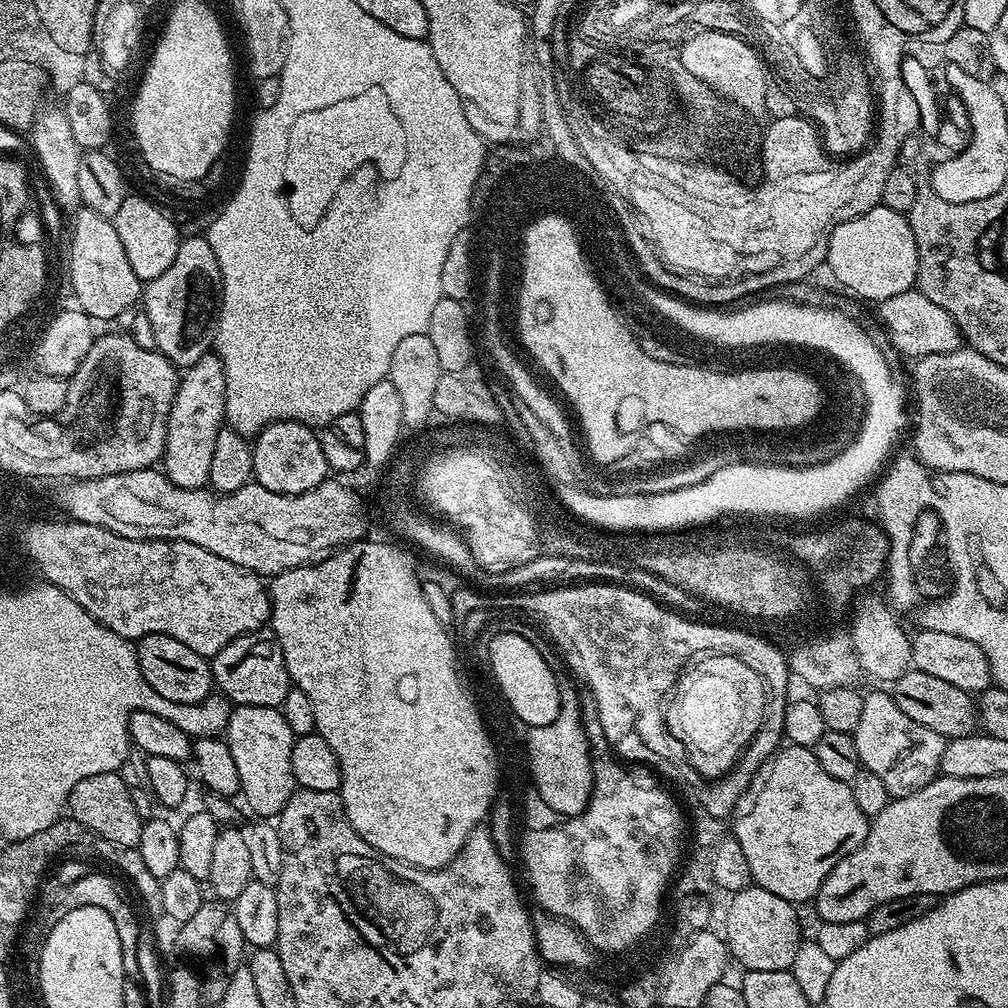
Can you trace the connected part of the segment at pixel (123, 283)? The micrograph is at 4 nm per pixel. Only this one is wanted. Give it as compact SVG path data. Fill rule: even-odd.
M81 207L71 217L72 220L72 245L68 248L68 276L72 279L72 292L76 295L75 303L80 311L93 318L99 316L120 316L132 303L139 301L142 296L142 281L126 259L126 249L118 238L118 230L111 219L102 214L94 214L94 210Z

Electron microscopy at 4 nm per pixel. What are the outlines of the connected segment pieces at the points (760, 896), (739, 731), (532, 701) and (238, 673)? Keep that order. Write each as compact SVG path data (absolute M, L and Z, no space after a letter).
M755 886L743 888L731 897L732 905L728 908L728 917L724 920L722 935L727 943L733 961L741 964L741 969L782 970L789 971L794 962L794 954L798 954L798 946L802 942L800 936L800 920L796 917L797 905L778 898L778 894L770 894L770 890L762 890Z
M738 658L708 660L708 663L700 664L696 671L688 675L684 683L678 683L676 692L666 704L669 710L668 732L684 743L693 767L705 781L712 782L726 776L735 766L754 734L760 729L764 717L765 693L763 678Z
M517 633L498 634L488 645L487 663L491 667L491 676L499 695L504 697L505 703L512 709L512 713L528 728L550 726L554 718L558 718L560 709L560 684L550 674L550 666L546 666L546 658L538 654L526 640Z
M265 626L256 632L247 632L245 636L234 638L222 646L216 656L211 657L210 663L215 687L233 705L279 708L286 698L290 687L286 658L282 658L282 646L271 627Z

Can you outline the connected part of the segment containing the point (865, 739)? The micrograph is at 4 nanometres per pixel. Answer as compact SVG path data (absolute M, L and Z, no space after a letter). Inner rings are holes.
M887 691L864 696L862 718L858 720L854 735L861 765L882 781L889 797L922 790L922 786L936 779L940 771L945 737L934 734L934 730L926 730L926 726L922 726L922 722L914 722L914 718L906 718Z

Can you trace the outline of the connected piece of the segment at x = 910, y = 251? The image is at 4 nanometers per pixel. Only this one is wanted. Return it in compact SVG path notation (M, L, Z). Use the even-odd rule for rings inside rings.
M877 206L866 210L861 216L842 221L835 230L827 233L826 239L826 268L841 284L839 287L852 296L881 302L894 297L894 294L913 291L918 270L918 250L905 213Z

